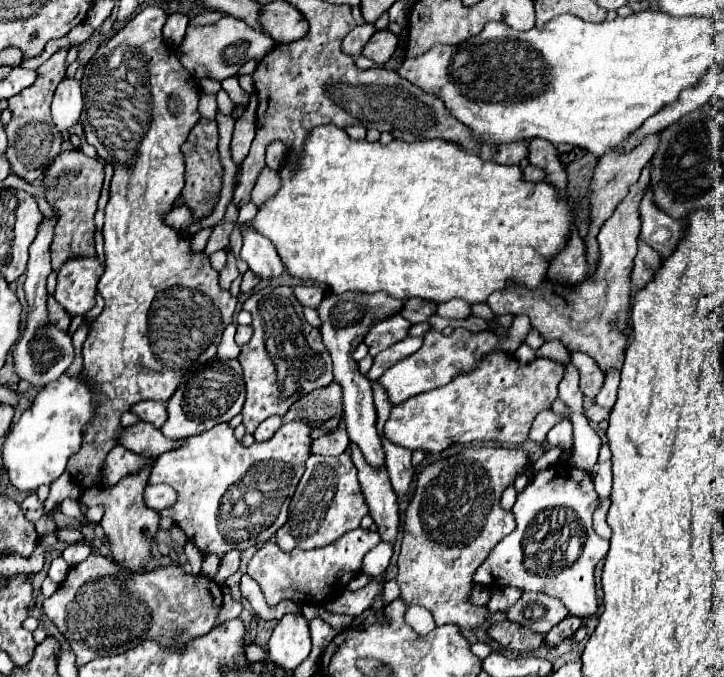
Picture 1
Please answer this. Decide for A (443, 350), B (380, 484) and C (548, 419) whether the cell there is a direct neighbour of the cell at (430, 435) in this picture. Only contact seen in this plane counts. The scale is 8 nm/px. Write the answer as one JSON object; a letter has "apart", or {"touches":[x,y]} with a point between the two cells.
{"A":{"touches":[455,375]},"B":"apart","C":{"touches":[534,420]}}

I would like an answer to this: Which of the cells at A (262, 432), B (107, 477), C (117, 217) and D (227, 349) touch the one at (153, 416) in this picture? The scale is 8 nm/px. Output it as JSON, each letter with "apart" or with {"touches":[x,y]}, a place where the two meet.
{"A":"apart","B":"apart","C":{"touches":[147,399]},"D":"apart"}

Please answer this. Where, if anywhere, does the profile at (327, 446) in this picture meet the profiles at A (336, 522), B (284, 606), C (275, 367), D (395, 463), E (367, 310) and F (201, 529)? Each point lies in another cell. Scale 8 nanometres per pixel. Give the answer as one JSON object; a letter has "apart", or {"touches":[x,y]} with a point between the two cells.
{"A":{"touches":[329,455]},"B":"apart","C":"apart","D":"apart","E":{"touches":[347,434]},"F":{"touches":[310,447]}}

